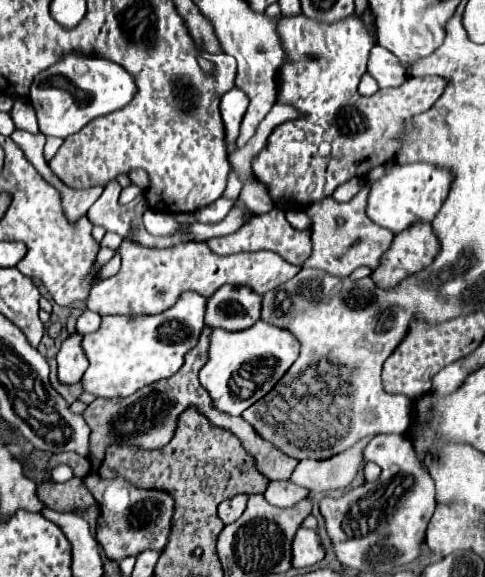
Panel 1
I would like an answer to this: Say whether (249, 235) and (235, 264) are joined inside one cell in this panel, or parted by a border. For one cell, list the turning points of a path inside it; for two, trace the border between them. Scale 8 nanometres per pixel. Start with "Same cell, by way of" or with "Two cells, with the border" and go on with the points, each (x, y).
Two cells, with the border (207, 243), (209, 248), (219, 256), (268, 250), (278, 254), (278, 257), (283, 258), (289, 264), (301, 267)

